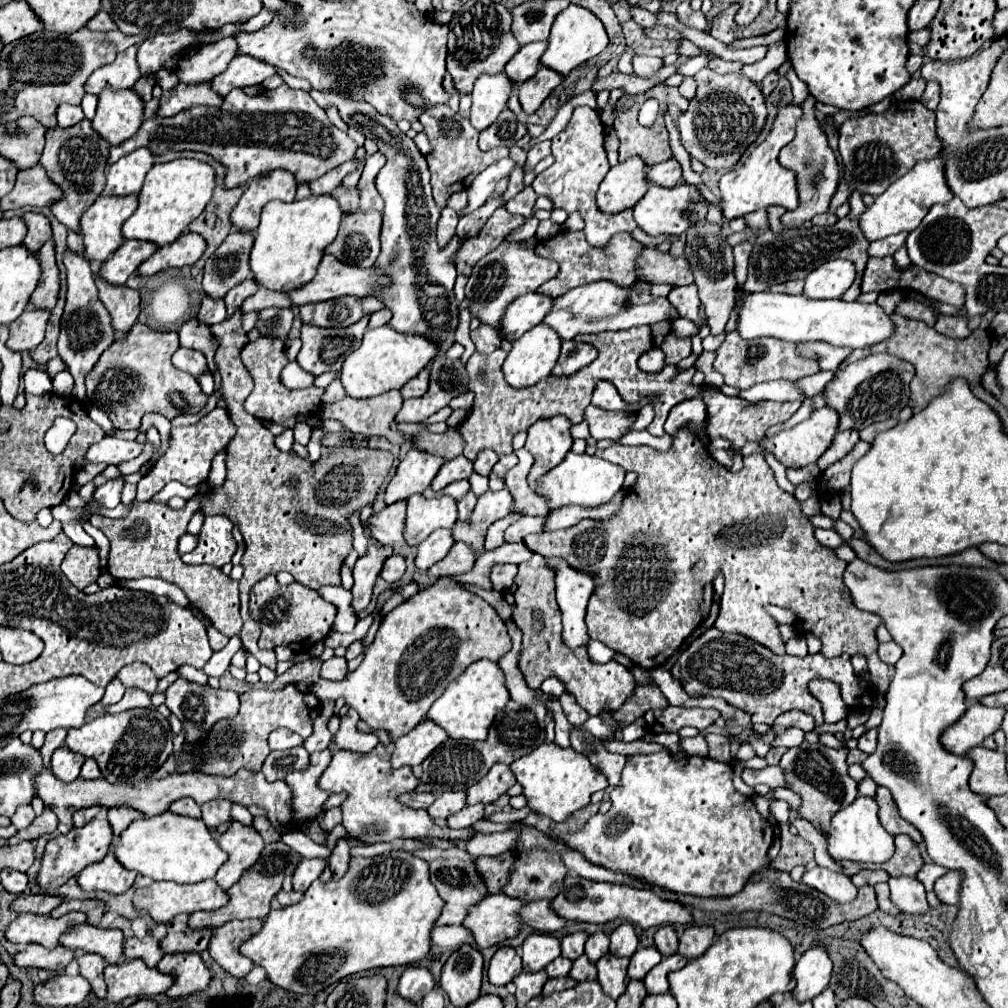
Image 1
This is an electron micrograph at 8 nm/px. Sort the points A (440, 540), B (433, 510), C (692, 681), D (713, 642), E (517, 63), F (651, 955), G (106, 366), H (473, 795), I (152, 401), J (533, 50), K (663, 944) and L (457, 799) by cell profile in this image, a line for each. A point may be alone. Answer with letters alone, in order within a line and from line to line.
A
B
C D
E J
F
G I
H
K
L

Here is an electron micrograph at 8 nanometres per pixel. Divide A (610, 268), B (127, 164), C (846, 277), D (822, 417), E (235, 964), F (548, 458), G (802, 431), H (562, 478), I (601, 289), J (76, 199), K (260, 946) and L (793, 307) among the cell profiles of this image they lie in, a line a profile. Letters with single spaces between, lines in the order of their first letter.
A
B
C
D G
E
F
H
I
J
K
L

